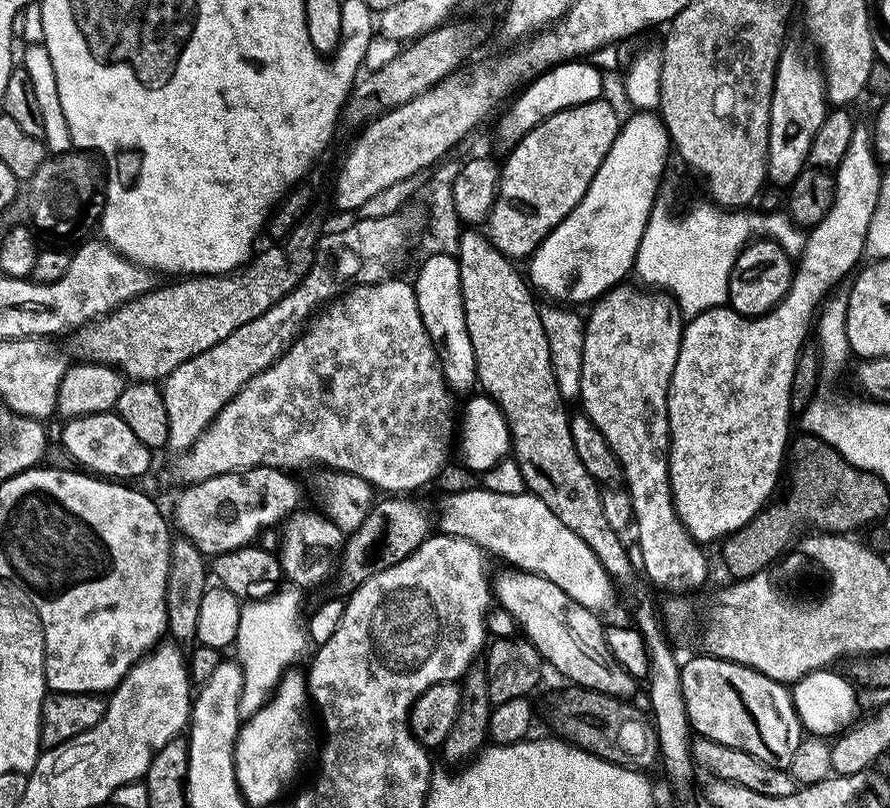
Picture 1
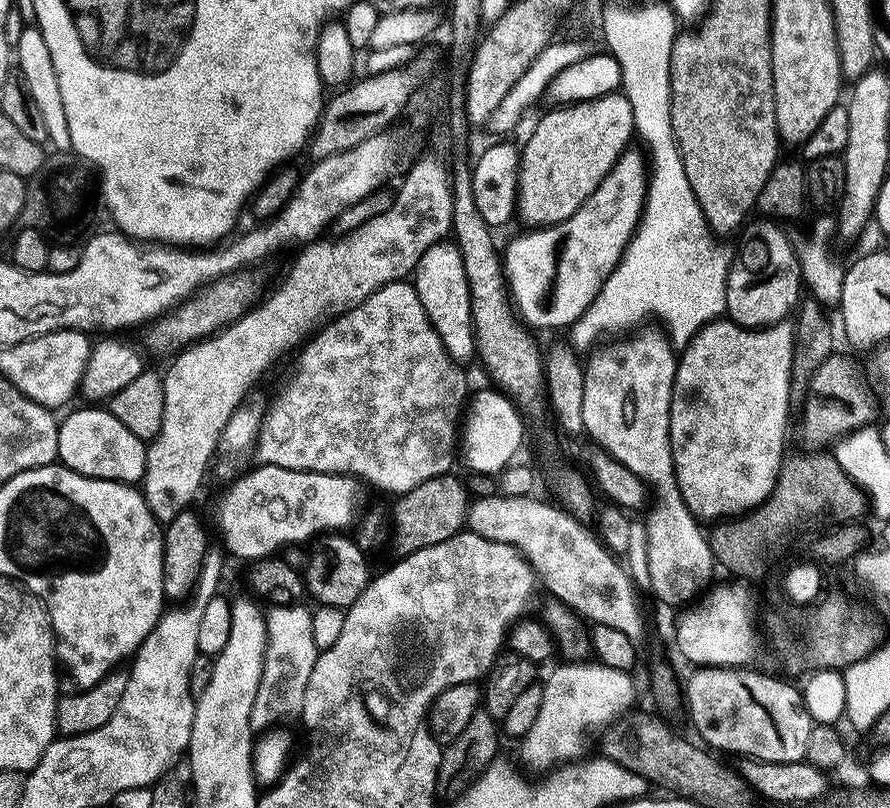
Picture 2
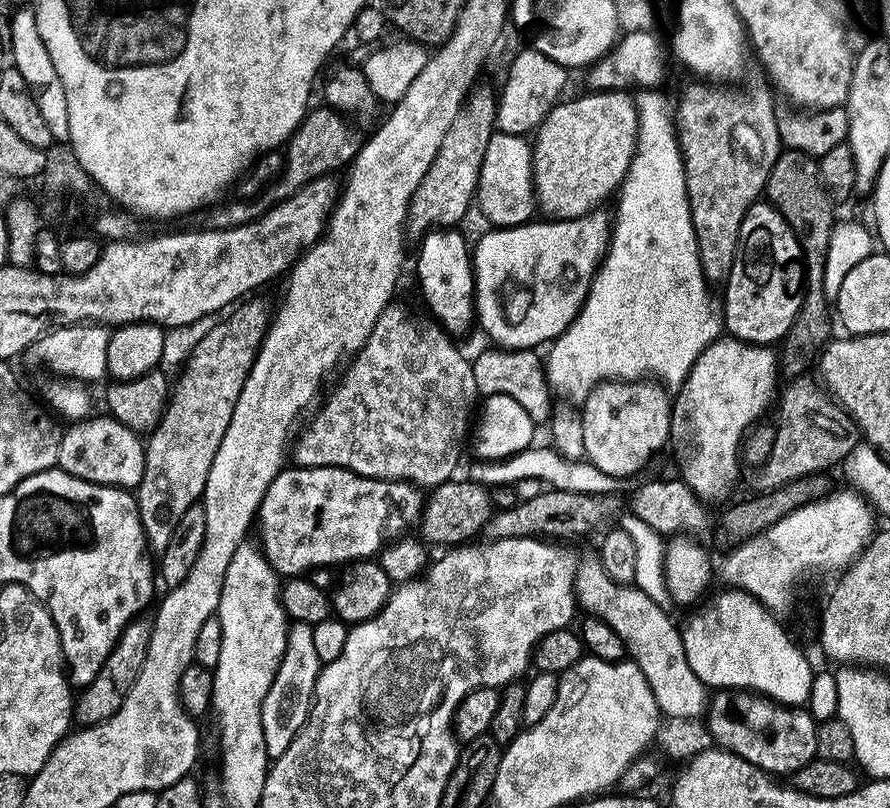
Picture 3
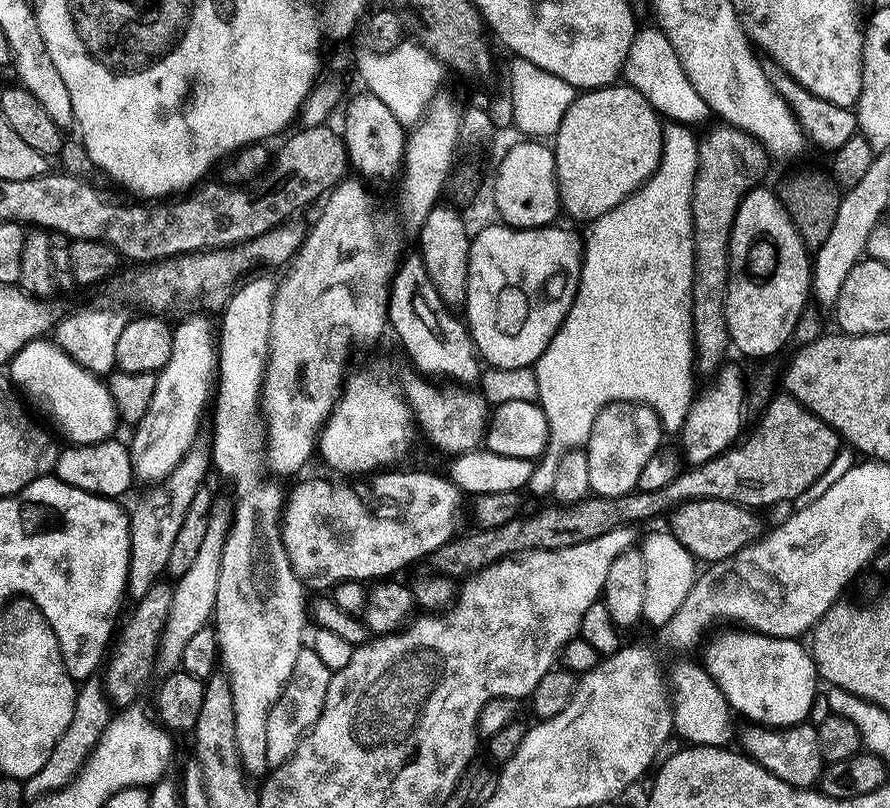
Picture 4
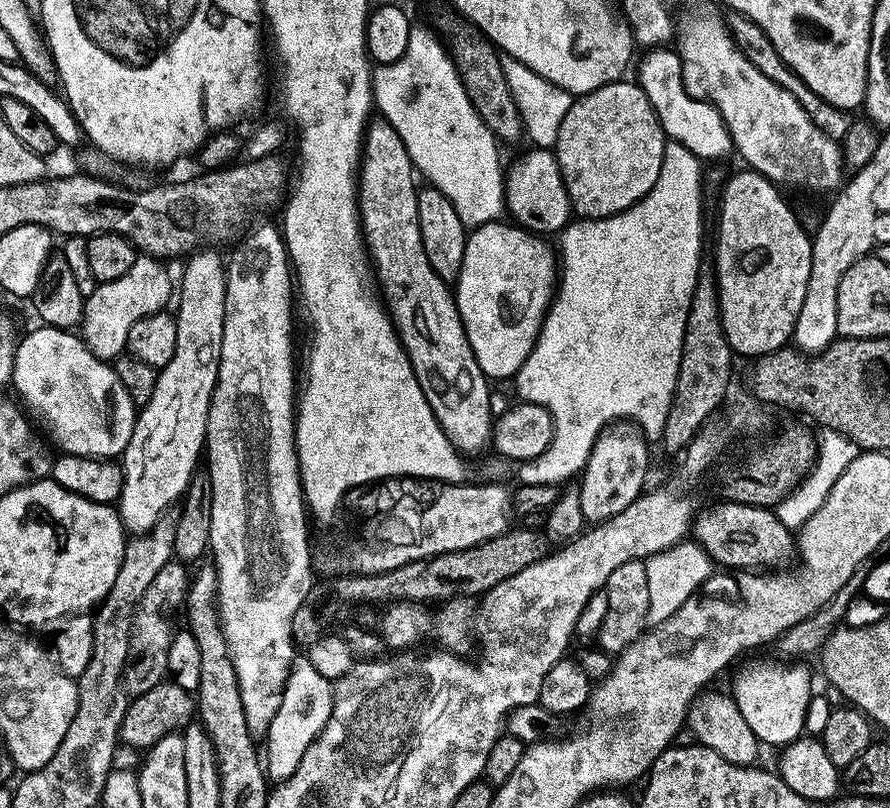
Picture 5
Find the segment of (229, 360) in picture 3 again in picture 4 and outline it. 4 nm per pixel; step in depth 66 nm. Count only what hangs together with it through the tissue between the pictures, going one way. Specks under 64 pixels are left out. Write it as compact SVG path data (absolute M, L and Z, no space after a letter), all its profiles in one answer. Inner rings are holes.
M197 446L188 453L186 459L165 480L153 487L152 492L136 509L131 509L132 553L130 554L130 574L128 575L128 596L139 602L150 594L150 590L165 579L173 553L174 542L181 533L186 514L193 505L194 496L200 488L209 483L208 471L213 471L212 453L207 447Z

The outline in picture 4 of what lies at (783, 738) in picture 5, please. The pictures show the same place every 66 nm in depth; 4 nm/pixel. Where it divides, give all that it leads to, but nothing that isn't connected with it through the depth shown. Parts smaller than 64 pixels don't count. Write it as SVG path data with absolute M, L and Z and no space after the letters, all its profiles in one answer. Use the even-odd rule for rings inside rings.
M736 630L718 637L712 644L705 647L706 661L704 667L711 677L716 680L717 686L722 690L723 696L728 700L735 713L746 716L748 721L758 726L783 730L795 728L805 724L811 719L813 706L820 697L819 672L817 664L812 658L811 651L797 639L775 639L755 633L751 630Z

